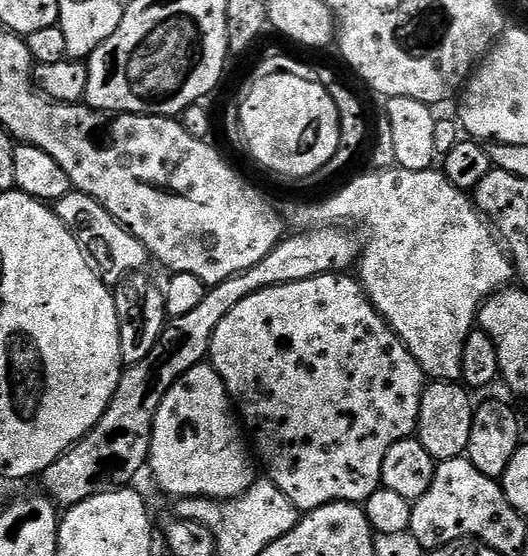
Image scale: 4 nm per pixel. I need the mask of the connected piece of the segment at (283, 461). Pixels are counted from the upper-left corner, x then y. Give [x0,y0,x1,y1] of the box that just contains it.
[208,273,427,513]

